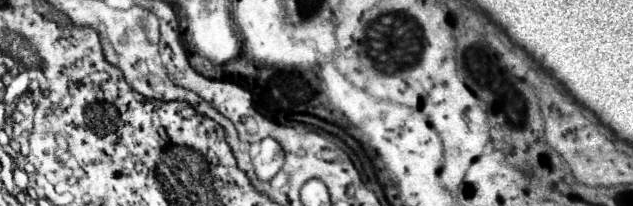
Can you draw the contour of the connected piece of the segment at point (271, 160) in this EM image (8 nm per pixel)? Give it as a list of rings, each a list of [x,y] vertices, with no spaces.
[[[264,138],[260,142],[260,152],[254,158],[254,170],[260,180],[270,180],[284,164],[284,150],[274,138]]]

